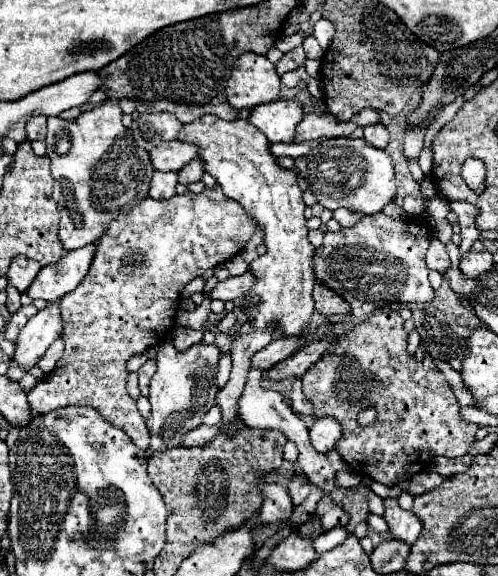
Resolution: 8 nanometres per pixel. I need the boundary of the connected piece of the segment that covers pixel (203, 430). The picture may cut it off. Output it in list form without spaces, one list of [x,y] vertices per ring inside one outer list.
[[[200,424],[200,426],[192,428],[192,430],[184,436],[184,440],[182,440],[180,446],[184,446],[184,448],[202,446],[202,444],[210,442],[216,434],[218,434],[218,426],[206,426],[206,424]]]

